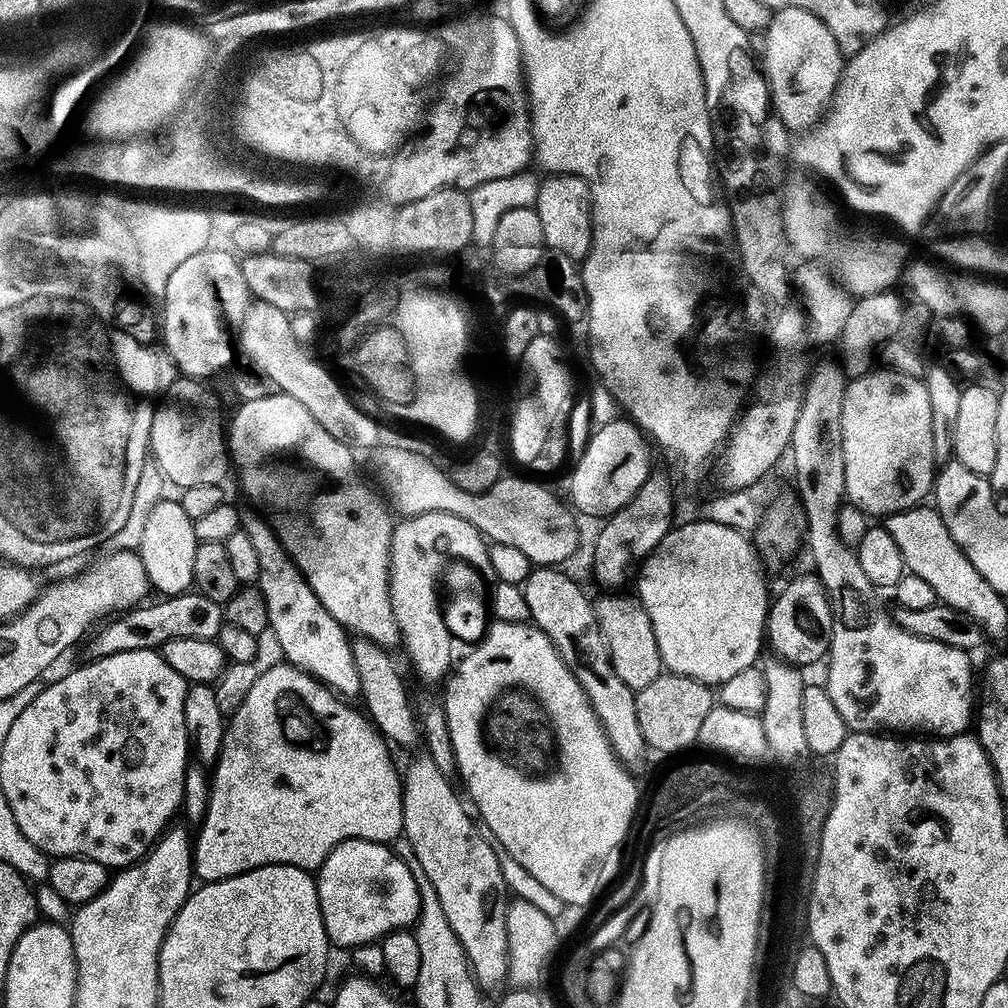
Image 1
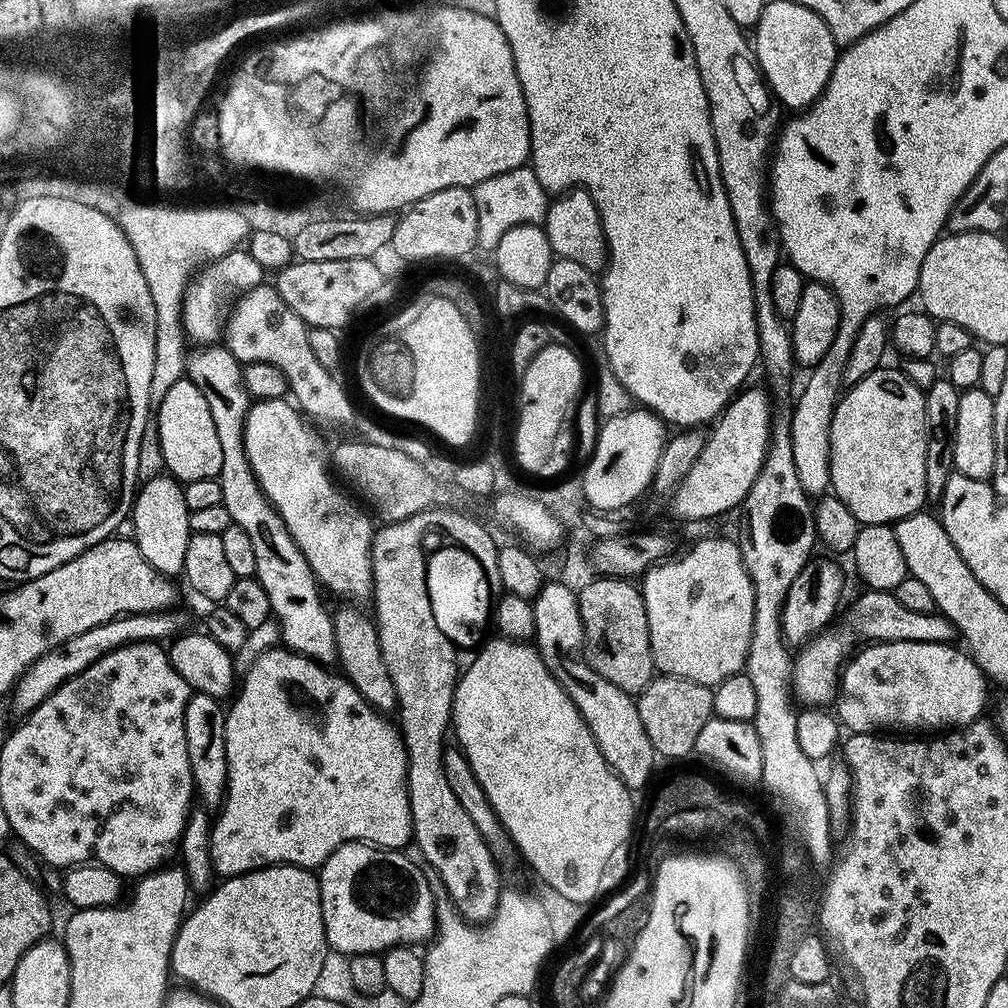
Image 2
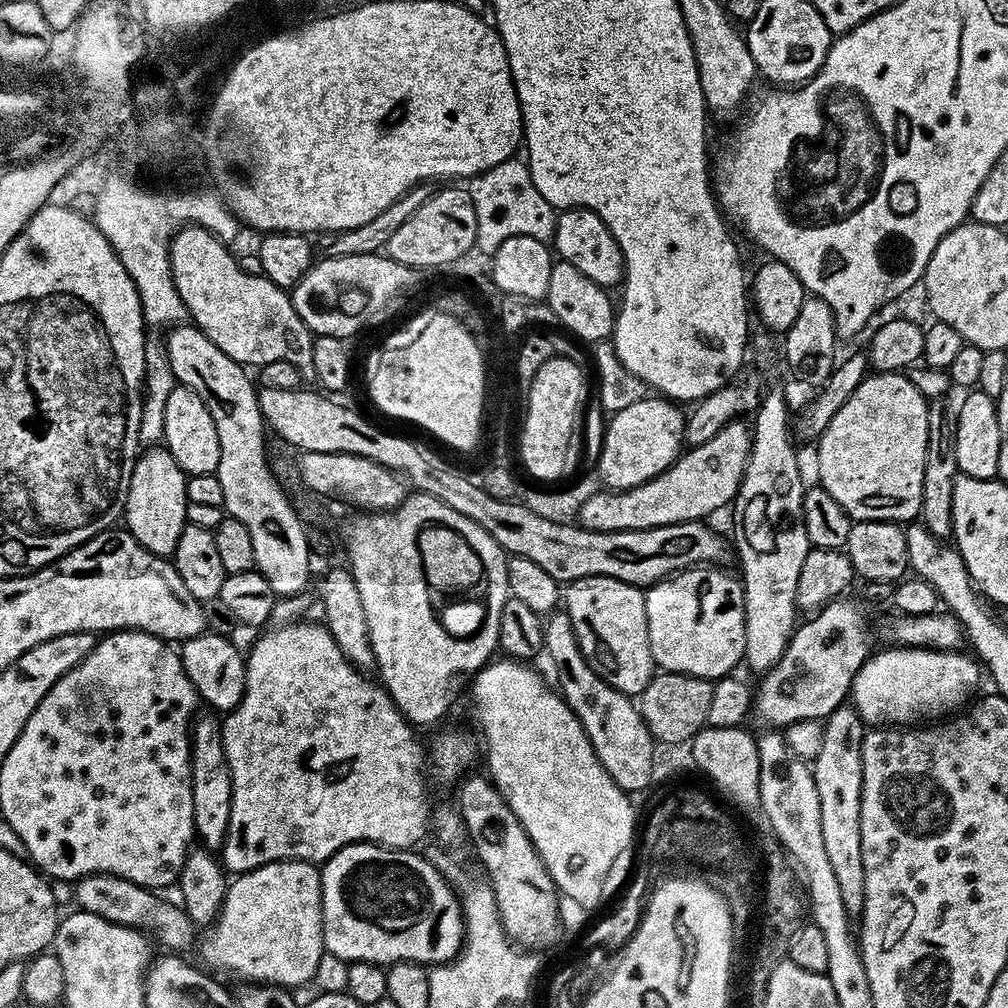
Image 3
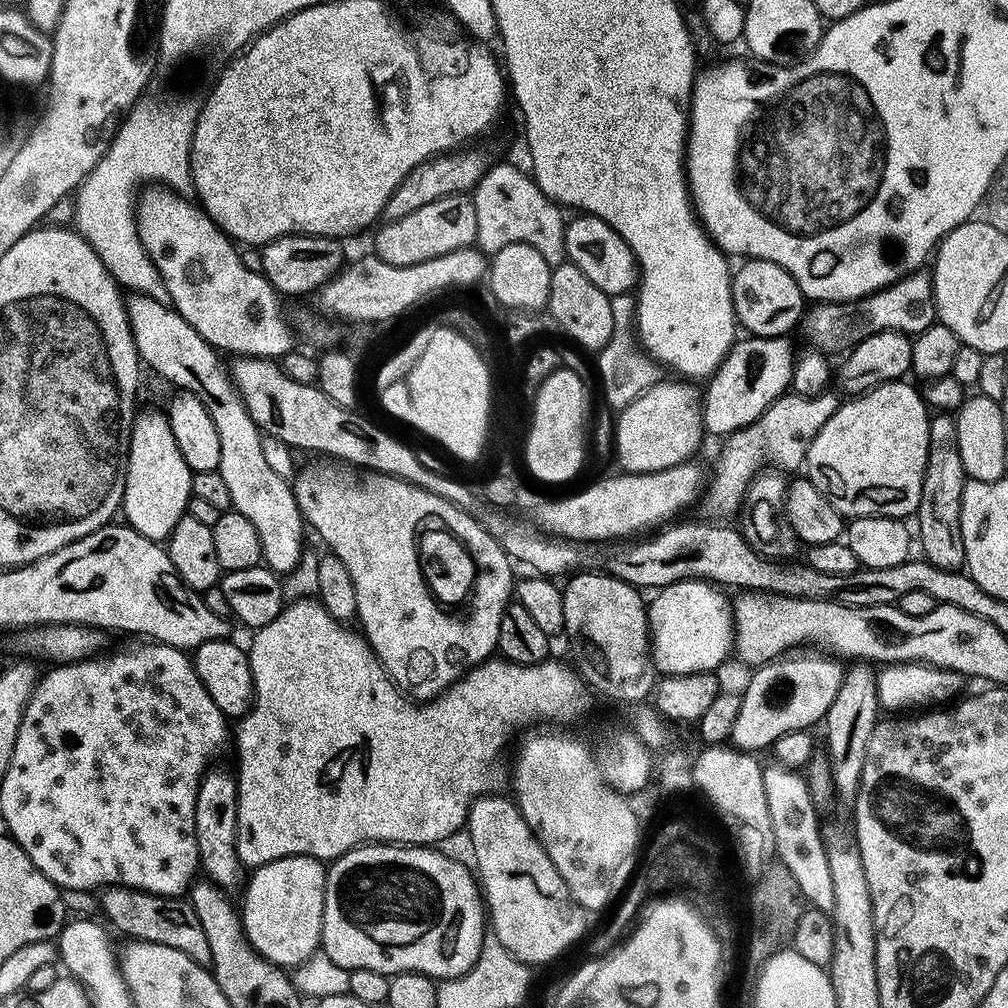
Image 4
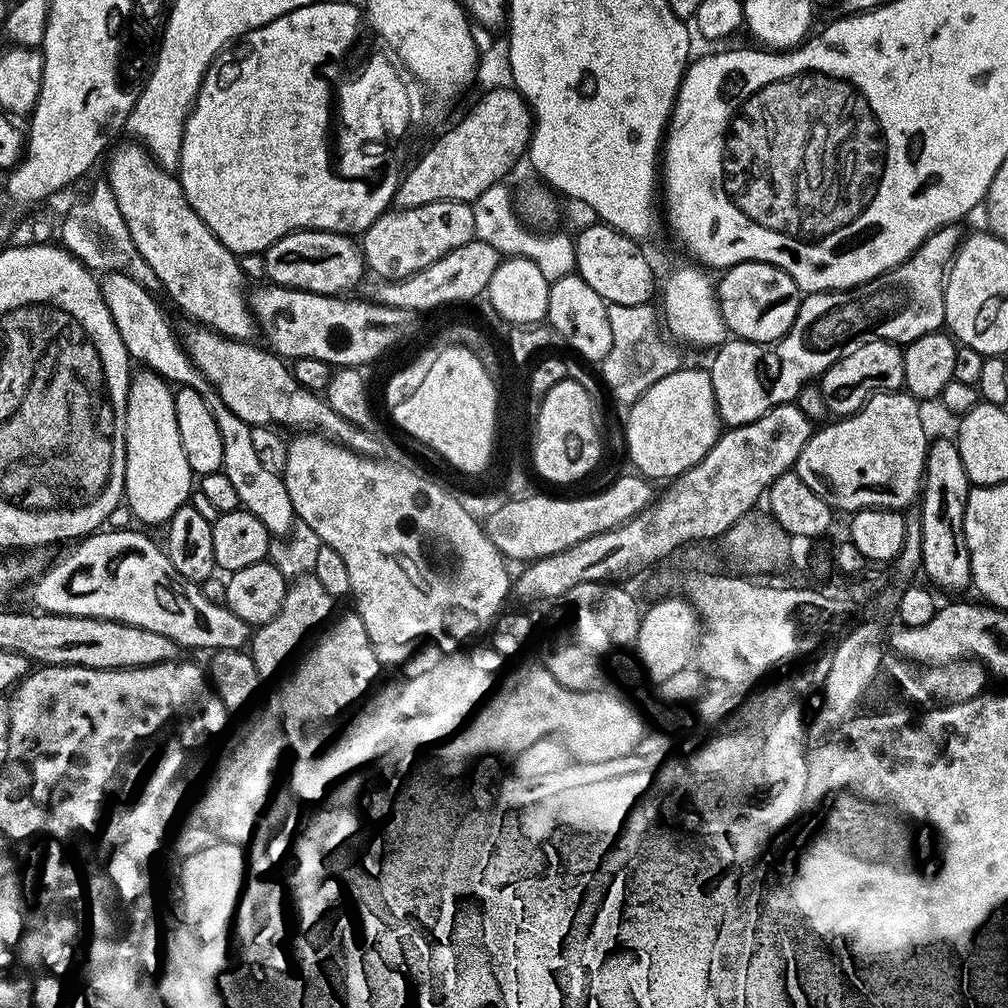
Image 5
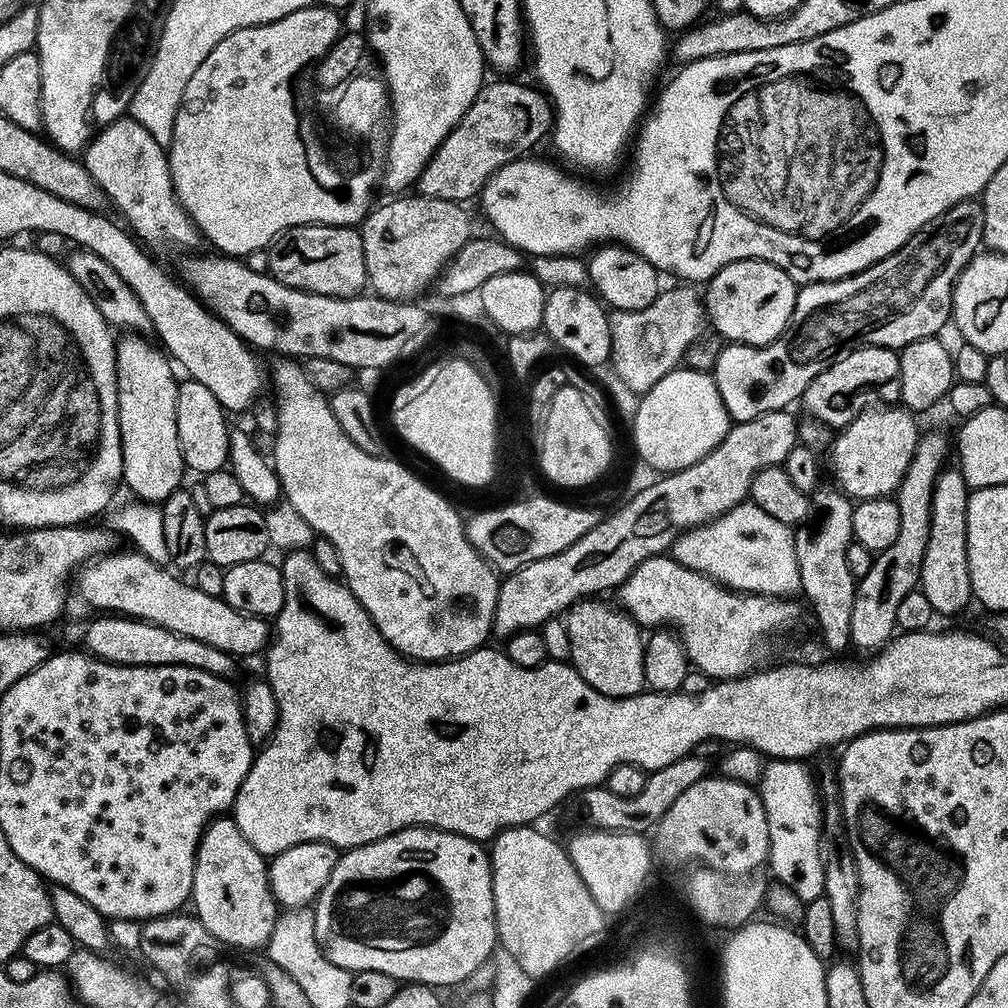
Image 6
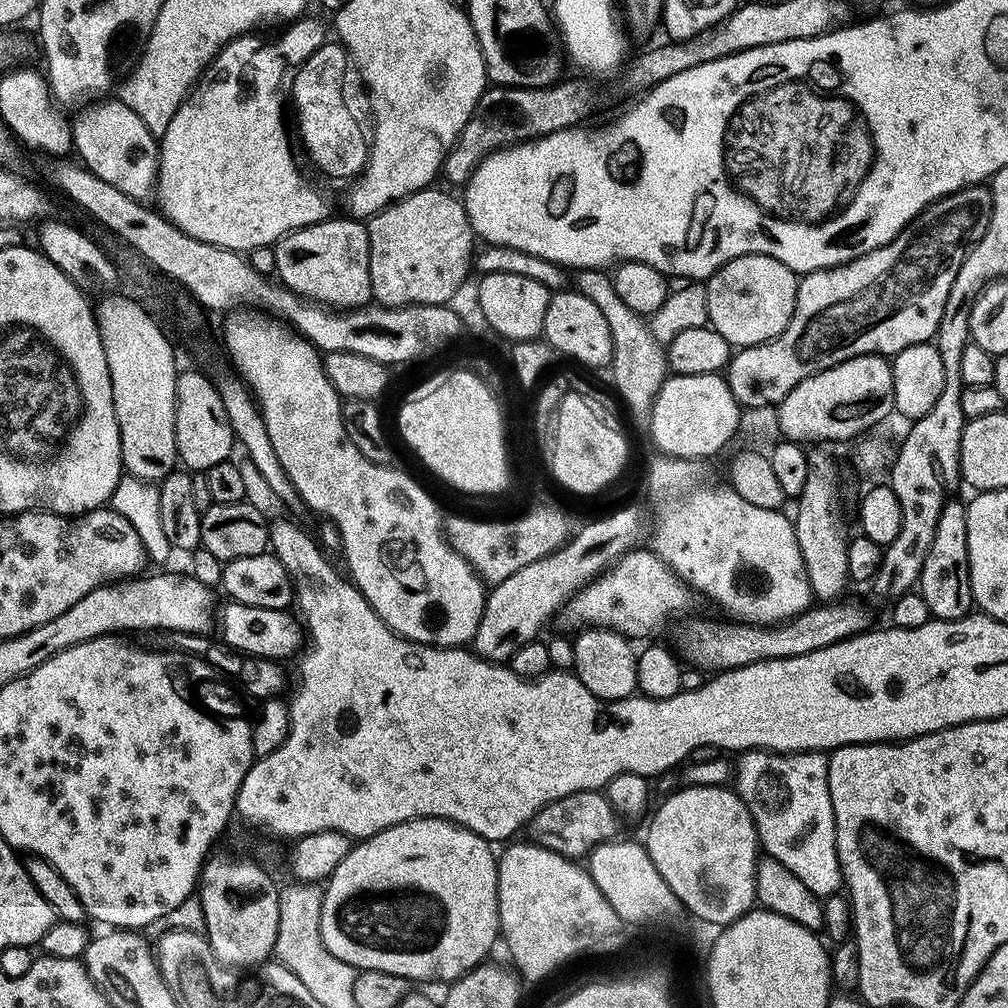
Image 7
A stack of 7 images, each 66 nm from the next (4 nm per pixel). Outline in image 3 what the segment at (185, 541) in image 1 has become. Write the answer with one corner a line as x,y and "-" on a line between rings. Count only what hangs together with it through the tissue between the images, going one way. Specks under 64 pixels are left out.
157,446
141,451
136,457
130,490
126,494
122,520
127,530
147,551
165,558
171,557
184,525
188,523
187,509
186,473
180,469
178,462
174,462
167,447

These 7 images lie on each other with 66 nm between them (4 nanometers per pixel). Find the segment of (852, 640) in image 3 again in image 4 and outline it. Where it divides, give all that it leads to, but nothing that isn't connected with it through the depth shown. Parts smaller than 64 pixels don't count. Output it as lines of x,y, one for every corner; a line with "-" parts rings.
796,650
791,654
785,654
768,664
761,664
756,672
748,680
744,692
739,693
741,708
738,710
738,718
729,736
729,743
741,752
760,754
763,748
771,749
774,744
781,741
783,736
791,732
812,730
816,724
823,721
824,715
830,710
834,698
844,681
845,665
839,659
825,654
820,650

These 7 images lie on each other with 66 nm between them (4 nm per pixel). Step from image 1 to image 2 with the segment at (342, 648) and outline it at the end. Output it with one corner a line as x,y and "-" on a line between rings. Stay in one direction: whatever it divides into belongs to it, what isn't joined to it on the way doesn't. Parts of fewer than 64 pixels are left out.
204,346
198,350
201,352
196,352
193,356
191,353
186,360
186,376
194,382
194,386
198,386
198,390
202,390
206,402
210,402
210,418
214,418
214,430
218,430
218,442
222,442
222,470
218,477
222,486
222,504
226,506
226,510
230,510
232,523
246,530
254,546
254,562
256,563
254,578
262,586
262,590
266,590
266,598
270,598
272,616
280,622
281,641
293,652
301,652
303,656
311,656
328,662
328,659
332,660
337,655
332,616
329,610
327,612
324,609
324,604
320,601
321,589
318,587
316,573
306,562
302,550
288,533
288,528
282,522
280,515
276,513
276,507
268,501
266,494
260,489
256,475
252,473
252,467
244,449
244,424
248,421
250,407
250,397
244,385
244,370
241,361
237,360
227,347
218,347

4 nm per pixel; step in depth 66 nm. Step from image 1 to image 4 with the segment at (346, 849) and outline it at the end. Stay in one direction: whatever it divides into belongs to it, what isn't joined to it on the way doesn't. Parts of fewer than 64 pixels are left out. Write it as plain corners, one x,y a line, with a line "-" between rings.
369,842
363,846
350,849
344,856
338,856
331,861
327,869
328,885
324,895
324,921
320,927
320,942
322,952
328,956
330,962
347,970
378,970
378,974
389,978
397,976
399,972
421,972
424,976
431,976
437,982
452,980
467,974
471,970
482,943
486,937
486,904
478,891
478,880
464,864
451,860
448,856
436,852
432,846
401,846
383,842

